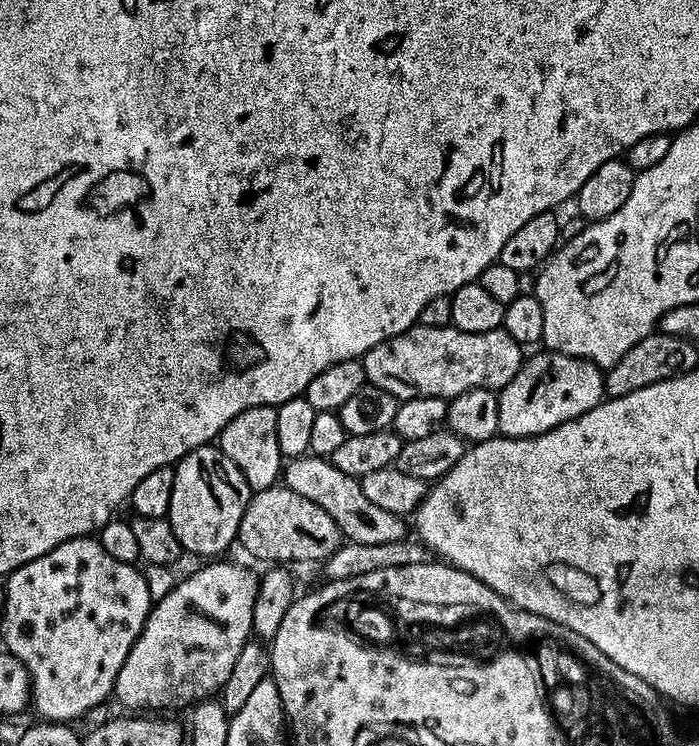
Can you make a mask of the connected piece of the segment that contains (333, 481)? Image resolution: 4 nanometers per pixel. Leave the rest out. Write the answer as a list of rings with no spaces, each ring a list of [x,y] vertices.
[[[311,454],[289,459],[282,468],[282,484],[326,510],[334,518],[345,541],[362,546],[382,546],[382,542],[405,539],[405,517],[390,514],[390,510],[382,510],[382,506],[367,500],[366,494],[362,494],[359,479],[342,474],[331,459]]]

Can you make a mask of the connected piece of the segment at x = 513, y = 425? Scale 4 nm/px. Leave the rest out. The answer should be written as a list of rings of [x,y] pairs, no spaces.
[[[540,350],[537,356],[529,355],[521,364],[518,374],[510,378],[505,388],[498,392],[498,426],[499,435],[526,438],[527,436],[541,436],[568,420],[577,420],[582,414],[594,410],[601,400],[605,399],[604,372],[596,364],[588,360],[574,358],[566,354]]]

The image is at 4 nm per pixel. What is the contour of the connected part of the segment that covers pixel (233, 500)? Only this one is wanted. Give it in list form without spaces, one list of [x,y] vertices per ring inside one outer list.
[[[209,442],[196,448],[190,454],[186,454],[175,465],[174,491],[170,494],[170,510],[166,519],[170,526],[174,526],[174,534],[178,534],[178,542],[184,547],[185,553],[193,552],[196,556],[208,556],[204,558],[216,558],[219,552],[224,552],[233,546],[238,536],[238,526],[246,510],[250,497],[250,489],[246,478],[242,478],[242,470],[226,458],[226,454],[215,443]]]

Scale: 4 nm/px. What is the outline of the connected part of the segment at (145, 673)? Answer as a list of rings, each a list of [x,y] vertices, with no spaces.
[[[208,562],[205,568],[197,570],[193,576],[181,579],[170,590],[170,594],[166,594],[166,598],[155,601],[152,606],[151,614],[146,618],[144,629],[139,638],[134,642],[134,646],[130,650],[130,654],[126,654],[126,662],[122,662],[122,670],[118,670],[118,678],[116,679],[116,687],[114,689],[114,700],[121,704],[124,710],[148,710],[144,708],[184,708],[195,706],[201,702],[207,701],[209,698],[215,697],[221,691],[223,684],[230,675],[230,670],[234,667],[234,662],[238,658],[238,654],[242,651],[244,644],[249,641],[253,635],[252,615],[254,614],[254,602],[256,595],[260,589],[260,580],[248,568],[243,568],[240,564],[216,564],[220,562]]]

